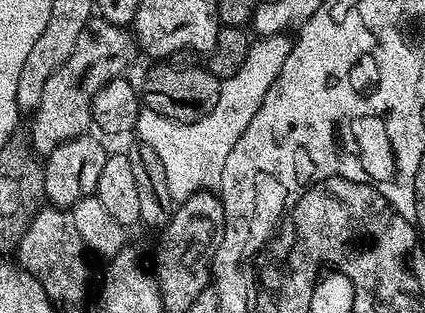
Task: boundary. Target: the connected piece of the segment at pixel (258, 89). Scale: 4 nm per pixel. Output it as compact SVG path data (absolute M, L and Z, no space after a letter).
M285 34L254 39L241 69L222 83L219 102L215 102L213 111L192 124L168 120L147 106L142 107L137 115L136 139L151 146L151 150L159 154L163 170L167 170L167 190L171 190L174 202L191 198L191 194L202 190L220 189L223 162L227 162L231 146L239 142L239 134L247 130L251 118L255 118L255 110L263 106L267 90L271 90L275 78L281 73L283 62L287 62L287 54L291 54L292 49L293 40Z

